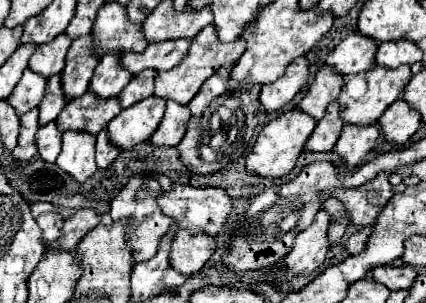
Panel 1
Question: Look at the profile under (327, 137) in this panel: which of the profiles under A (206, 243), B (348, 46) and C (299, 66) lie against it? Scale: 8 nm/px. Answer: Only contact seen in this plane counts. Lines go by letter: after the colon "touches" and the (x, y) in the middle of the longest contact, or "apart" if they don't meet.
A: apart
B: apart
C: apart

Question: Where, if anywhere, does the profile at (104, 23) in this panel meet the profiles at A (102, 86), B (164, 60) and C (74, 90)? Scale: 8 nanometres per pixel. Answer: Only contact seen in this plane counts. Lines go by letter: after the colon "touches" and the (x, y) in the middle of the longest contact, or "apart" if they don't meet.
A: touches (109, 54)
B: touches (135, 52)
C: touches (92, 48)

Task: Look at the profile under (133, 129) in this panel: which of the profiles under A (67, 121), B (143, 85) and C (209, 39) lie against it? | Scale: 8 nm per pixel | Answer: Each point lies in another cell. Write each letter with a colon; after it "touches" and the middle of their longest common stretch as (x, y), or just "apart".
A: touches (112, 118)
B: touches (136, 102)
C: touches (159, 97)

